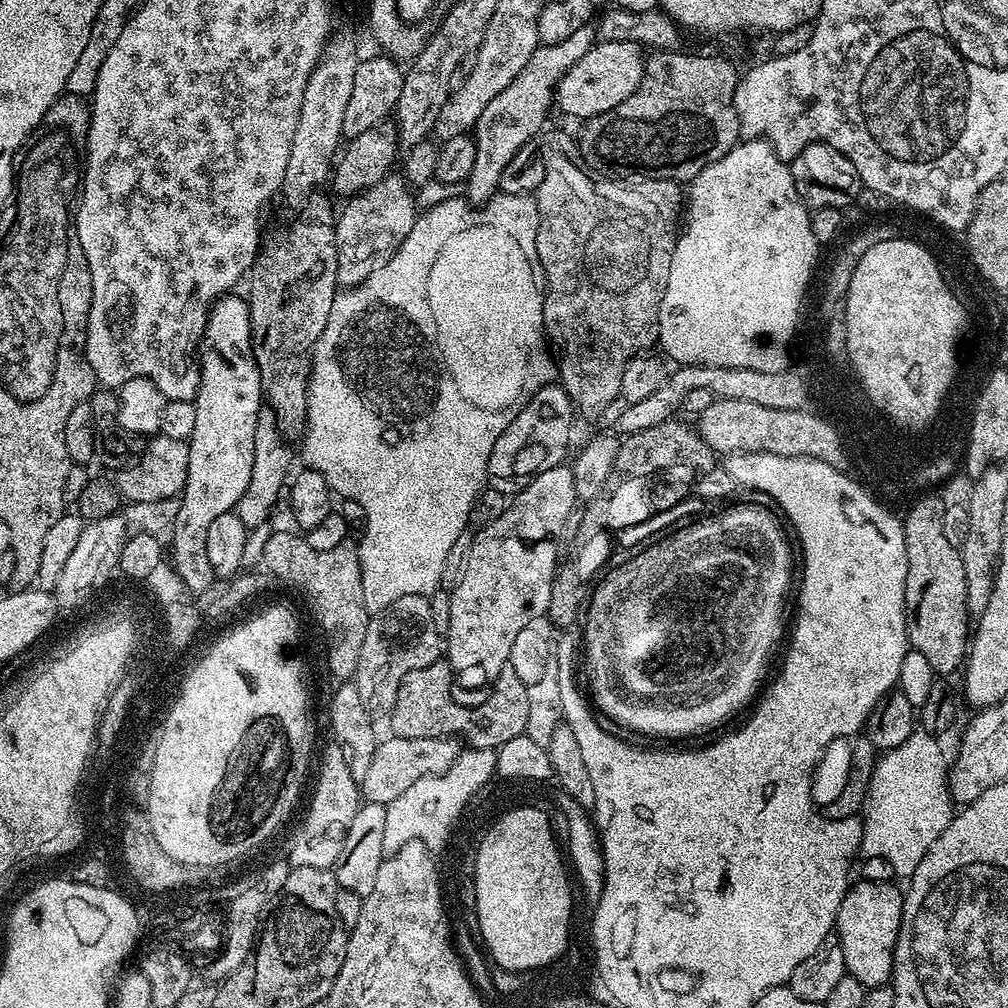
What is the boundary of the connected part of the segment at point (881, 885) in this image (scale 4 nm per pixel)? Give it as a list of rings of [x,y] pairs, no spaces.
[[[857,879],[842,898],[842,906],[838,906],[834,936],[838,941],[842,968],[847,975],[858,978],[858,982],[862,982],[865,990],[883,988],[892,979],[894,950],[898,942],[898,930],[904,909],[904,892],[901,889],[896,889],[894,885],[895,883],[892,882],[870,882],[869,880]]]

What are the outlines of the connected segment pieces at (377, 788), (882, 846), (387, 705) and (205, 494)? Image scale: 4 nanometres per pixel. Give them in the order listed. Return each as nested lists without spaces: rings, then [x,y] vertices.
[[[392,736],[388,740],[381,739],[374,750],[374,759],[370,761],[370,771],[360,784],[361,797],[370,804],[387,806],[403,794],[418,778],[446,774],[460,757],[462,744],[459,739],[451,736],[438,738],[402,738]]]
[[[917,730],[902,742],[902,746],[889,748],[884,756],[875,761],[872,777],[868,779],[868,790],[862,803],[862,823],[864,833],[860,839],[860,852],[870,858],[886,858],[897,877],[911,878],[918,862],[926,858],[930,846],[939,838],[940,832],[946,830],[954,815],[952,797],[948,794],[949,765],[944,764],[944,748],[935,735]]]
[[[427,596],[398,598],[390,606],[375,613],[366,626],[354,683],[362,698],[362,706],[366,706],[373,717],[387,717],[391,713],[406,674],[422,670],[441,659],[442,632],[436,629],[432,602]]]
[[[225,294],[208,311],[198,363],[200,385],[194,401],[194,434],[188,439],[190,466],[176,521],[170,537],[170,564],[194,592],[204,591],[216,575],[206,554],[210,522],[237,507],[251,482],[254,465],[255,427],[265,399],[260,367],[252,357],[252,319],[243,295]]]

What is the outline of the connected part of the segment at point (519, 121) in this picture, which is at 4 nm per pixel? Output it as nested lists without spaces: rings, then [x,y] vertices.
[[[586,23],[562,42],[540,44],[534,50],[530,62],[522,66],[518,78],[514,78],[514,82],[510,82],[510,86],[506,86],[502,94],[490,98],[490,106],[482,110],[474,129],[476,153],[473,169],[466,181],[466,196],[469,201],[487,202],[497,195],[502,174],[506,166],[510,166],[514,154],[518,154],[522,146],[532,144],[545,131],[548,111],[554,108],[556,85],[570,70],[570,66],[577,64],[597,40],[595,27]]]

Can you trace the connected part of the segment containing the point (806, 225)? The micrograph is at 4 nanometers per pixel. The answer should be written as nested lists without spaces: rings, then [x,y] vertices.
[[[748,138],[743,142],[737,143],[735,148],[731,148],[730,151],[722,158],[718,158],[713,164],[707,164],[699,174],[690,182],[689,190],[686,192],[686,215],[682,220],[682,227],[679,229],[676,245],[674,246],[674,258],[670,262],[670,282],[666,282],[666,294],[662,298],[662,306],[660,307],[660,322],[658,325],[658,344],[659,347],[664,347],[663,355],[667,357],[669,361],[677,360],[677,365],[683,366],[685,364],[709,364],[715,368],[746,368],[749,364],[752,364],[752,368],[780,368],[780,364],[784,364],[784,340],[788,340],[788,332],[792,332],[792,323],[796,321],[796,300],[800,300],[800,292],[807,292],[810,290],[812,275],[816,272],[816,259],[820,256],[820,248],[822,248],[821,241],[816,239],[814,230],[812,229],[813,217],[808,216],[808,212],[804,209],[804,204],[800,201],[800,192],[796,189],[796,180],[792,177],[792,172],[787,163],[781,160],[780,156],[772,148],[772,145],[763,138]]]

